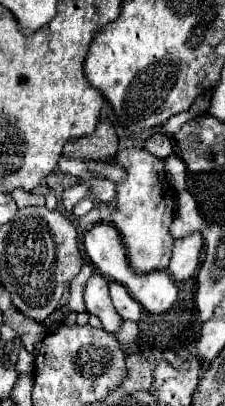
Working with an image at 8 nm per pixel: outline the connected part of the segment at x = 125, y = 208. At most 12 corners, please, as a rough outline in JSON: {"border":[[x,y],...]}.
{"border":[[143,148],[115,160],[127,170],[115,208],[81,216],[111,224],[137,272],[167,270],[175,196],[163,160]]}

